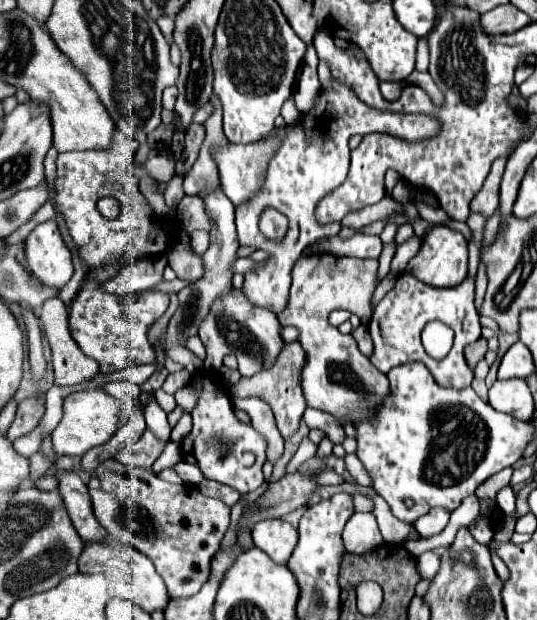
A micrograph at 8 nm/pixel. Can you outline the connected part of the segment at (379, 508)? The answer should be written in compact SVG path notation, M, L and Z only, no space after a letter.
M373 495L371 499L375 503L373 513L377 517L377 523L379 523L379 529L383 533L383 539L387 543L401 543L401 541L405 541L407 535L409 535L409 531L413 531L413 527L409 527L409 523L405 523L405 521L399 521L391 513L389 505L385 503L385 499L381 495Z

